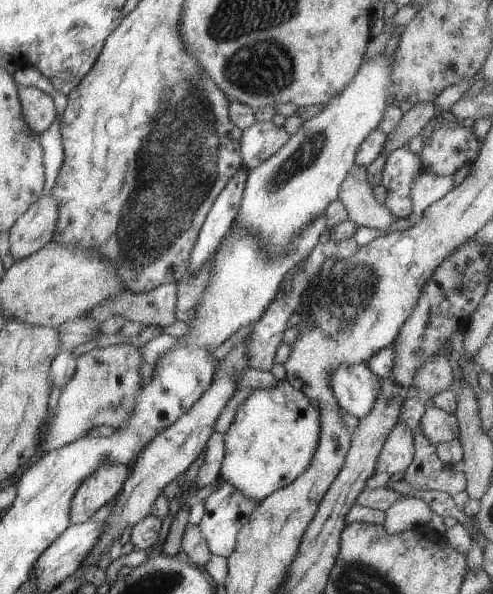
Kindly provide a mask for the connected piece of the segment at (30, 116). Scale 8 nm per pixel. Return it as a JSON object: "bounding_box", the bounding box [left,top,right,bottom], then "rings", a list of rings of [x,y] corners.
{"bounding_box":[18,86,56,134],"rings":[[[20,86],[18,97],[23,118],[29,128],[36,134],[46,131],[56,119],[56,108],[52,97],[32,86]]]}

